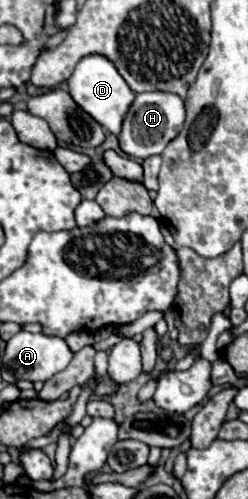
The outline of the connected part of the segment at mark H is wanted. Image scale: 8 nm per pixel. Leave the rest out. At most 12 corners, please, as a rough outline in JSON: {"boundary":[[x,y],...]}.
{"boundary":[[137,93],[121,125],[131,157],[159,155],[179,135],[179,95]]}

